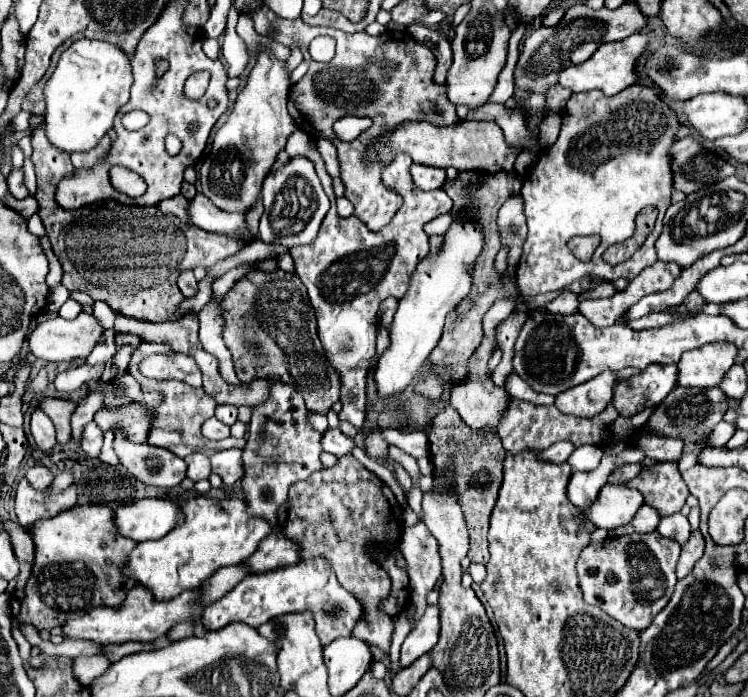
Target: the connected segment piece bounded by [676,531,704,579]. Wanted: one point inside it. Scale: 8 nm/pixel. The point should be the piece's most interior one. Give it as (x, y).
(692, 551)

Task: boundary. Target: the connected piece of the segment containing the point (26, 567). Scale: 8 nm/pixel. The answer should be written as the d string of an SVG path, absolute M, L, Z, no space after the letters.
M2 521L2 531L10 535L14 555L20 563L20 573L16 575L16 579L12 579L8 583L6 590L7 593L12 594L16 590L22 589L26 585L28 577L30 577L30 569L32 569L32 563L34 563L34 543L32 543L30 535L18 523Z

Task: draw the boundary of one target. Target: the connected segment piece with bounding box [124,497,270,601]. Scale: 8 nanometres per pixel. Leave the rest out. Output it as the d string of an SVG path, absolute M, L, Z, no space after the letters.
M192 497L180 503L184 521L178 525L178 529L172 529L172 533L166 533L162 539L156 541L142 541L132 549L132 555L128 555L124 573L132 579L136 579L142 587L148 587L148 591L158 599L166 601L176 595L180 595L186 589L196 589L204 579L208 579L216 569L226 565L236 565L250 557L258 543L270 533L270 525L262 519L248 517L246 503L242 499L210 499L210 497Z

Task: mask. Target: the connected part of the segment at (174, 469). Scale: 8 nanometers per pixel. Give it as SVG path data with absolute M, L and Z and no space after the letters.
M112 427L114 431L114 451L120 463L142 483L154 487L176 487L186 477L186 461L148 443L132 443L124 437L124 431Z

